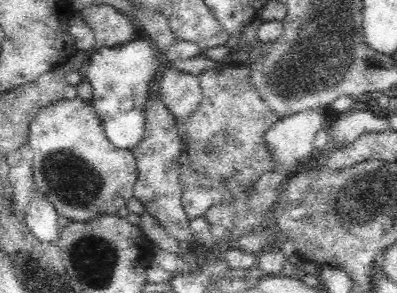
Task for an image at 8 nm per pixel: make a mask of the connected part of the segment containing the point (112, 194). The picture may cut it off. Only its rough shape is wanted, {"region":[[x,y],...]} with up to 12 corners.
{"region":[[91,100],[39,107],[35,186],[70,221],[116,214],[138,175]]}

